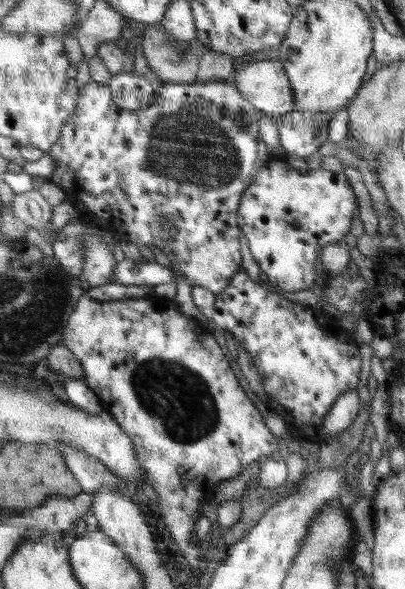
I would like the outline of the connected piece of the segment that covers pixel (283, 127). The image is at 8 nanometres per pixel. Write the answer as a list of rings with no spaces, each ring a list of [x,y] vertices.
[[[297,111],[274,117],[280,145],[295,157],[307,159],[328,141],[328,123],[332,115],[320,111]]]

